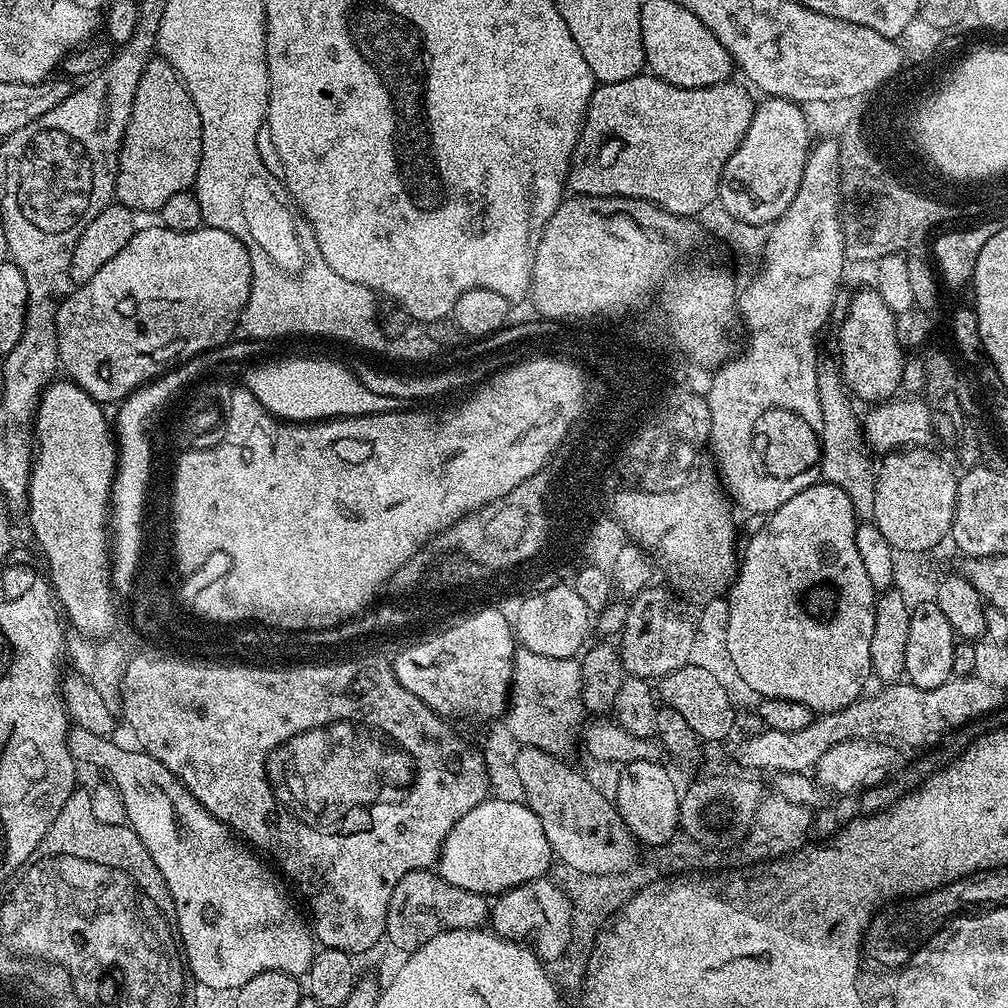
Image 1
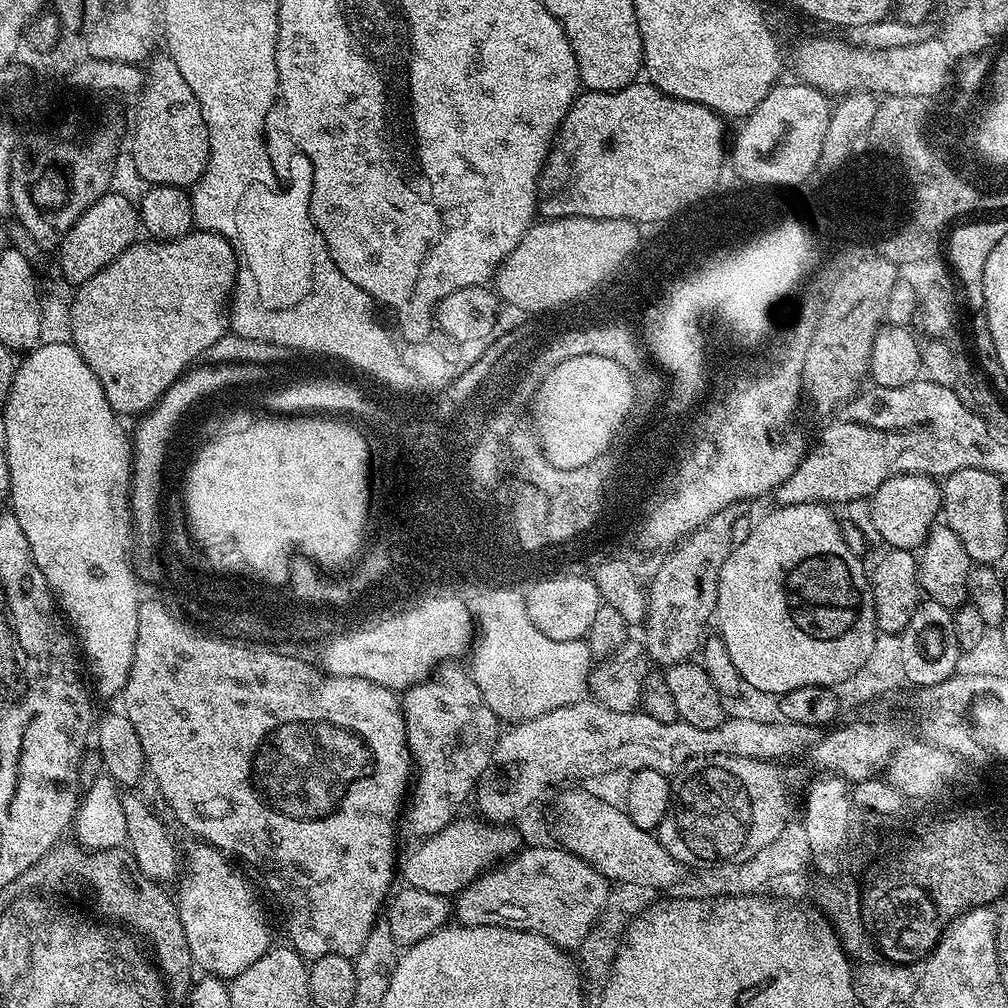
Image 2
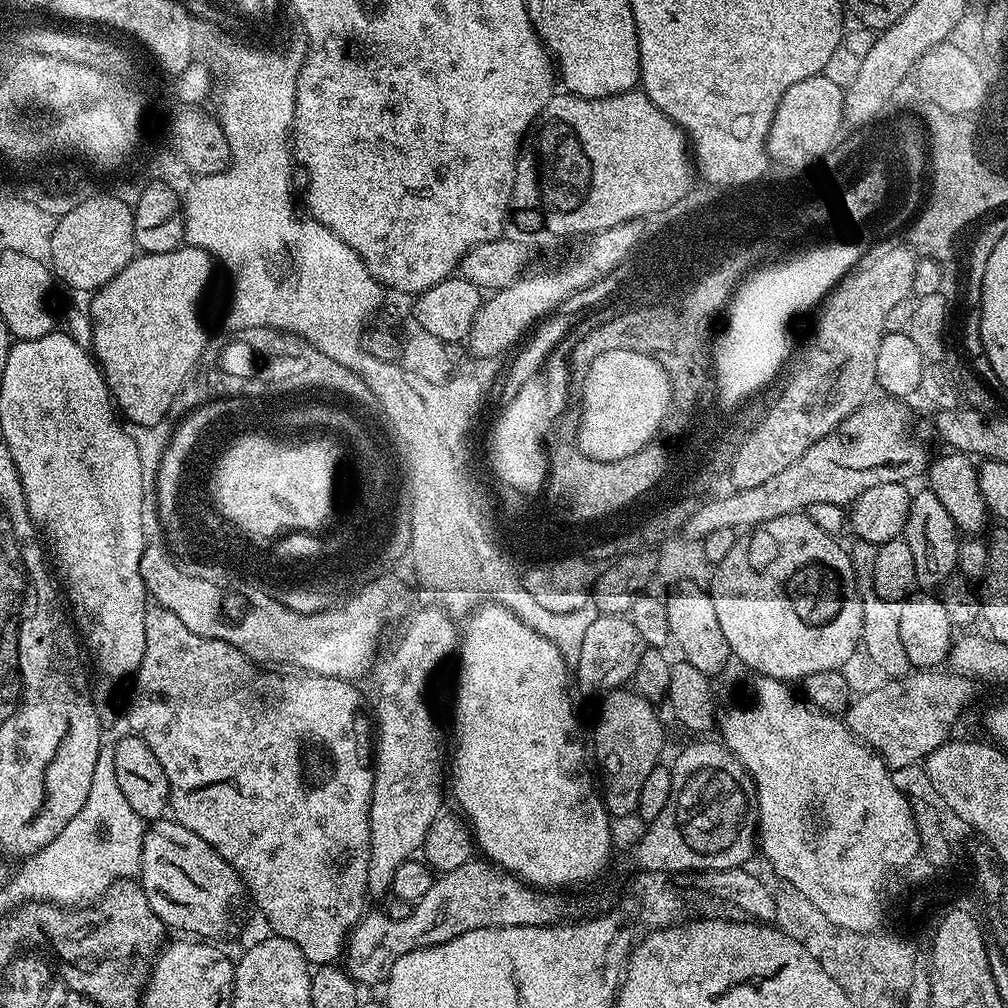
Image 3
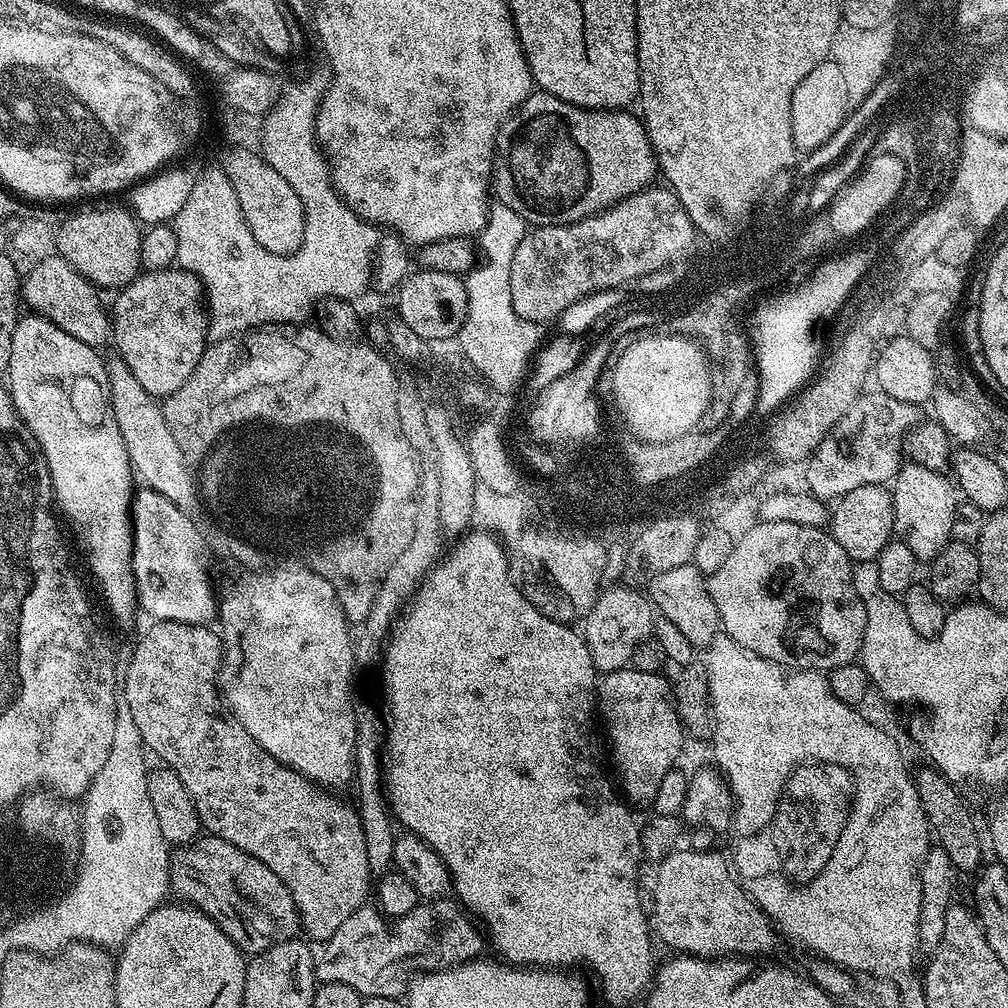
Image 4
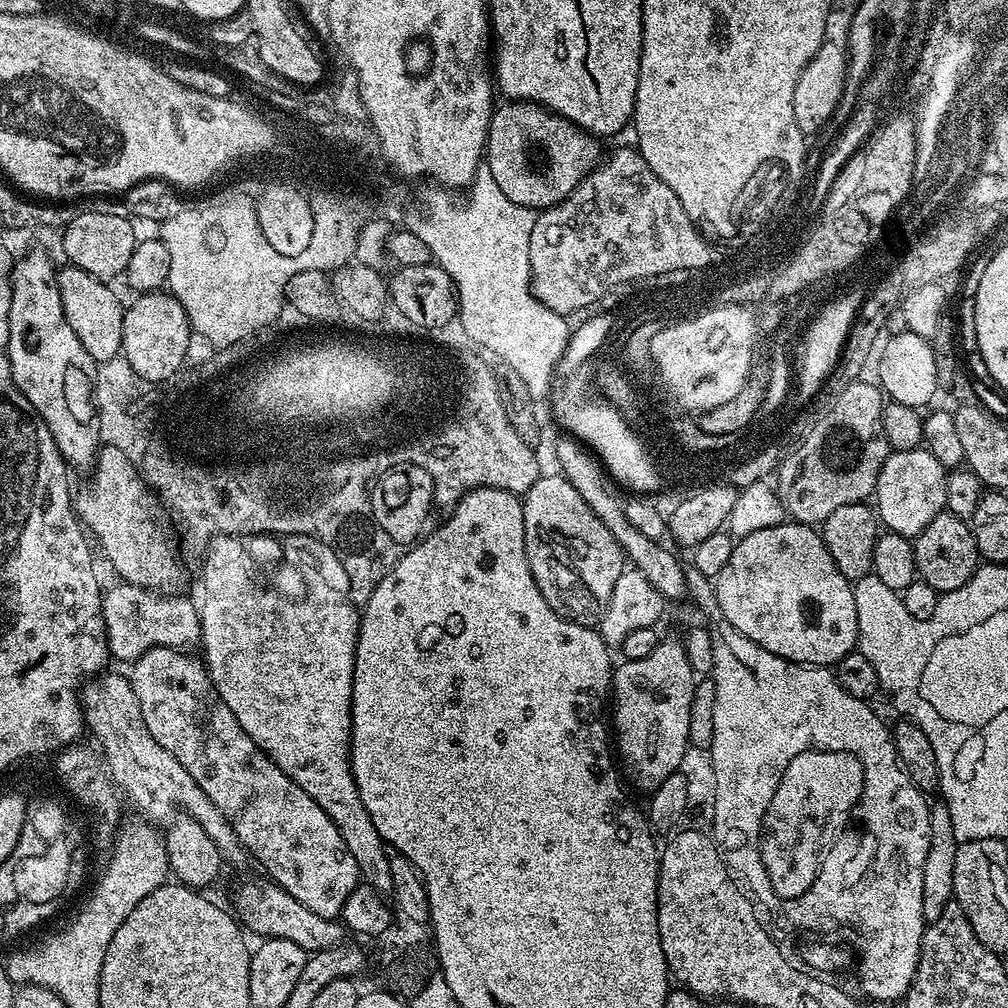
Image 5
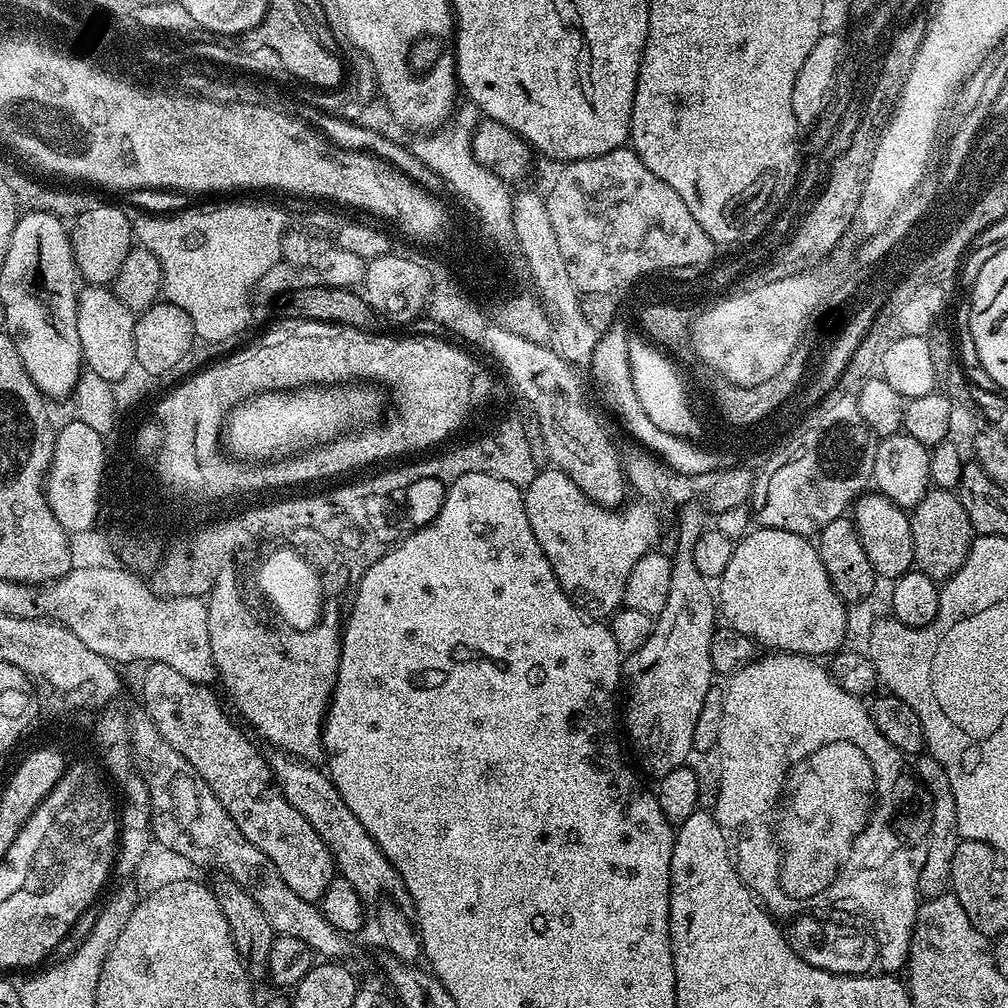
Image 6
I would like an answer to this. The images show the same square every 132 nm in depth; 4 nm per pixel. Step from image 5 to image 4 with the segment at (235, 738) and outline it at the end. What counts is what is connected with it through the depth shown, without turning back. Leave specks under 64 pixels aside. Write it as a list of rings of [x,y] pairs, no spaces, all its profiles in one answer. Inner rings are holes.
[[[169,620],[155,621],[151,626],[137,644],[126,678],[122,680],[124,706],[130,710],[145,749],[154,752],[163,765],[182,779],[194,802],[200,825],[209,835],[224,839],[246,855],[252,855],[281,879],[300,916],[303,935],[309,941],[328,940],[370,896],[366,842],[357,813],[351,807],[348,809],[339,804],[332,797],[335,795],[303,778],[292,778],[280,787],[278,761],[262,750],[239,723],[227,715],[222,716],[217,684],[223,648],[217,631],[205,625]]]

